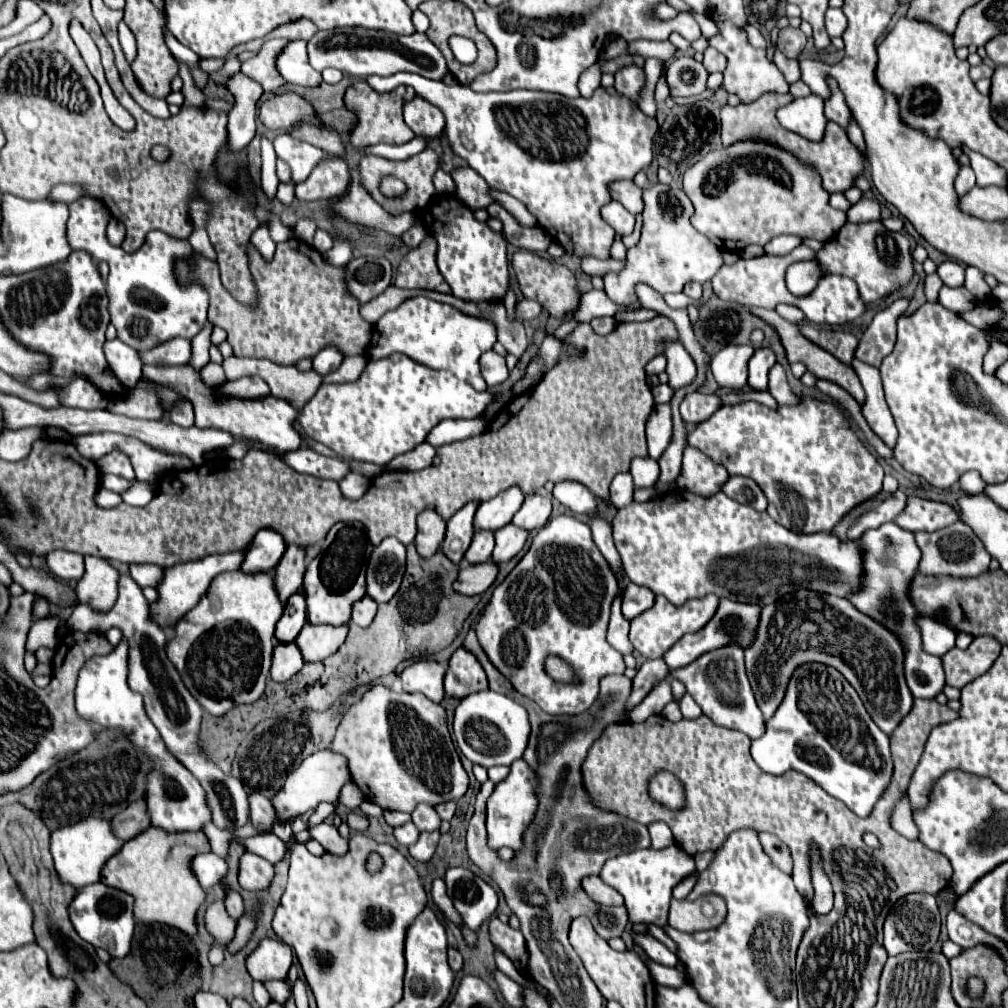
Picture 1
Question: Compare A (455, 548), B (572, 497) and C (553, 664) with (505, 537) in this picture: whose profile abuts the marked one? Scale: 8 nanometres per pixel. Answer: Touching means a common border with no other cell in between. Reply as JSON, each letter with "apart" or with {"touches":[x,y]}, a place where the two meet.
{"A":"apart","B":"apart","C":"apart"}

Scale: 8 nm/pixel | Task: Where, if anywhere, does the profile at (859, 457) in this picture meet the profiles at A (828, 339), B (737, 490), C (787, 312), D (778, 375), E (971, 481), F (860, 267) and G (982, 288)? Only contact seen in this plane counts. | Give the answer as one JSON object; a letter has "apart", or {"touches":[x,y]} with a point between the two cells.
{"A":"apart","B":{"touches":[757,484]},"C":"apart","D":{"touches":[792,405]},"E":"apart","F":"apart","G":"apart"}

